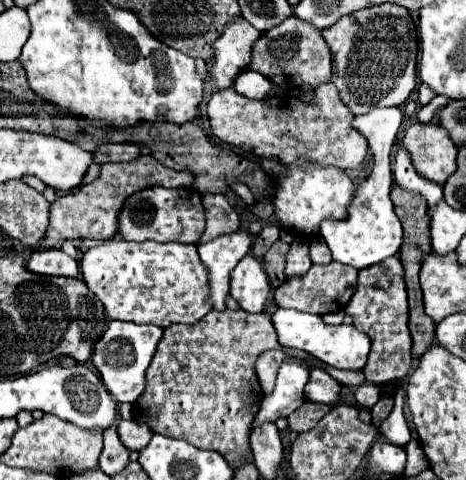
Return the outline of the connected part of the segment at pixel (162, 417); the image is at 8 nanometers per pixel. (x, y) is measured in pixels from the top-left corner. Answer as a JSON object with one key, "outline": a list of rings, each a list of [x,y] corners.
{"outline":[[[223,309],[211,311],[195,325],[167,327],[147,369],[147,387],[133,405],[135,421],[149,425],[153,433],[185,439],[199,449],[215,449],[229,463],[241,461],[251,451],[249,431],[263,399],[255,361],[263,351],[275,348],[302,362],[317,360],[304,351],[281,347],[265,313]]]}

